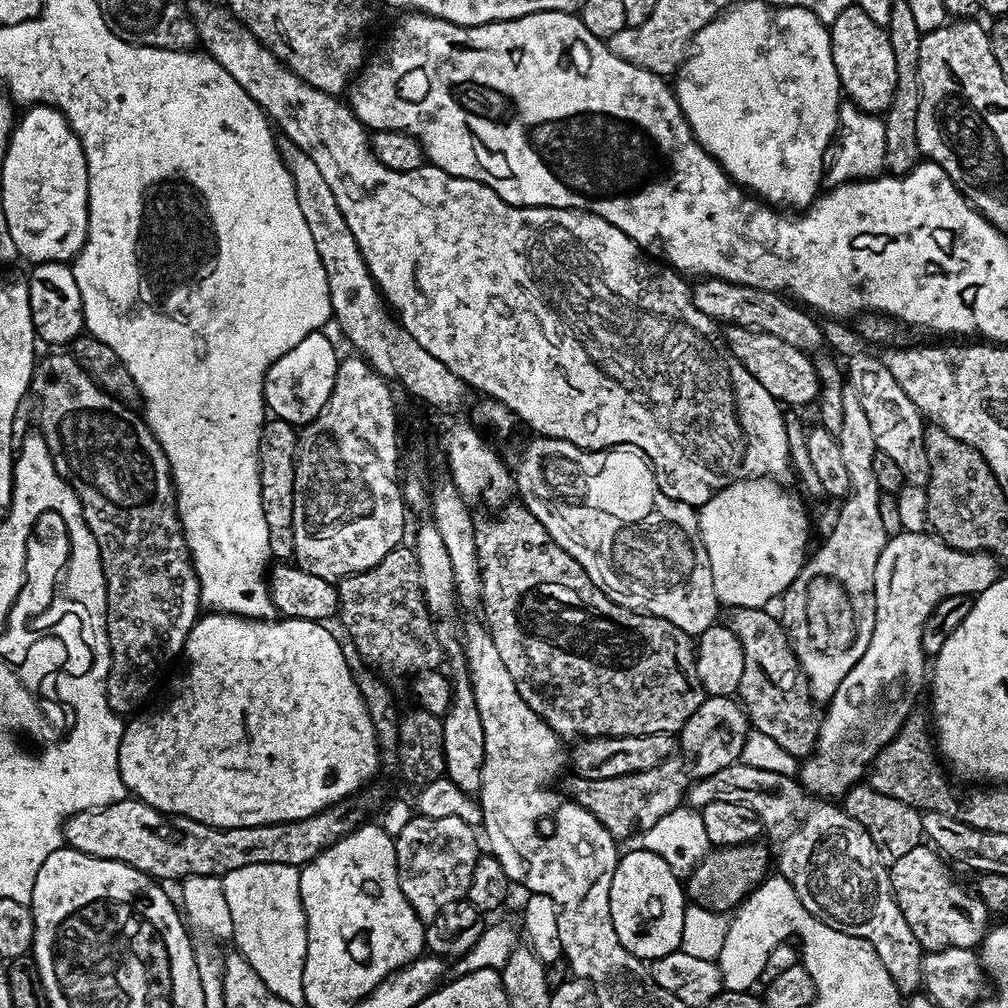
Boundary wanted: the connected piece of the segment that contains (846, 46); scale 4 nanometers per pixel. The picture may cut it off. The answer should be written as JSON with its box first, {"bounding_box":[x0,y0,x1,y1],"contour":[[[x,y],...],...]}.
{"bounding_box":[830,3,898,114],"contour":[[[852,3],[830,26],[834,70],[838,70],[843,95],[864,112],[884,114],[894,95],[895,80],[898,78],[887,27],[873,22],[860,8]]]}

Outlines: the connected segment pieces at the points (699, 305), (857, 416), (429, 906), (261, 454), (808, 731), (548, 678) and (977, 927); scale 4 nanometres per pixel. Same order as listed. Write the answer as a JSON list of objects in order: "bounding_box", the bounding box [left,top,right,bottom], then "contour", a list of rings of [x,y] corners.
[{"bounding_box":[692,277,824,352],"contour":[[[705,277],[695,283],[692,289],[695,308],[717,323],[756,328],[807,352],[814,352],[814,349],[823,347],[824,336],[819,321],[781,293],[743,287],[740,284],[728,283],[720,277]]]},{"bounding_box":[820,384,889,554],"contour":[[[849,384],[844,387],[843,400],[843,423],[837,440],[846,472],[850,477],[851,489],[848,495],[843,497],[841,504],[844,505],[841,506],[840,513],[836,516],[836,525],[833,526],[832,533],[825,539],[823,538],[820,547],[824,552],[878,552],[882,554],[889,536],[878,514],[882,485],[878,482],[874,468],[874,458],[876,459],[877,455],[874,434],[871,433],[866,412],[862,410],[861,403],[858,401],[858,394]]]},{"bounding_box":[394,814,482,921],"contour":[[[416,814],[394,839],[398,882],[420,920],[430,921],[442,906],[467,897],[476,860],[482,855],[482,844],[473,825],[462,822],[462,818],[426,818]]]},{"bounding_box":[258,419,297,558],"contour":[[[269,419],[264,425],[264,439],[258,452],[258,483],[262,494],[262,510],[270,530],[270,550],[273,557],[288,558],[294,550],[292,529],[292,469],[296,450],[297,433],[285,420]]]},{"bounding_box":[726,607,822,758],"contour":[[[767,607],[734,608],[727,613],[726,627],[738,638],[744,655],[738,699],[755,731],[774,738],[774,742],[792,756],[803,758],[811,754],[821,739],[822,712],[808,695],[808,682],[796,661],[784,625],[768,611]]]},{"bounding_box":[476,502,706,738],"contour":[[[509,502],[492,515],[496,516],[490,517],[489,520],[476,520],[476,554],[482,580],[480,603],[482,613],[484,612],[482,620],[492,636],[502,662],[506,665],[506,670],[510,670],[510,678],[514,678],[514,686],[518,686],[518,694],[522,694],[522,702],[526,702],[526,706],[530,706],[530,710],[534,710],[534,714],[545,720],[561,738],[679,733],[690,714],[694,714],[694,710],[698,710],[698,706],[702,706],[706,699],[704,687],[696,673],[693,637],[678,630],[674,622],[666,622],[657,616],[646,616],[643,612],[631,612],[615,604],[601,588],[590,582],[586,570],[582,570],[582,566],[578,566],[578,562],[574,562],[574,558],[570,558],[570,554],[566,554],[566,550],[562,550],[562,546],[558,546],[558,542],[554,542],[550,534],[546,534],[546,526],[542,526],[542,522],[538,522],[538,518],[534,518],[534,514],[530,514],[530,510],[525,508],[523,503]]]},{"bounding_box":[891,842,990,952],"contour":[[[924,842],[914,846],[914,850],[909,850],[907,854],[902,854],[902,858],[891,861],[892,889],[902,910],[902,918],[906,918],[910,930],[914,930],[914,938],[918,938],[920,947],[928,952],[937,952],[943,948],[975,949],[990,927],[990,909],[975,891],[967,892],[958,881],[952,880],[952,872],[944,864],[948,865],[945,857]]]}]

